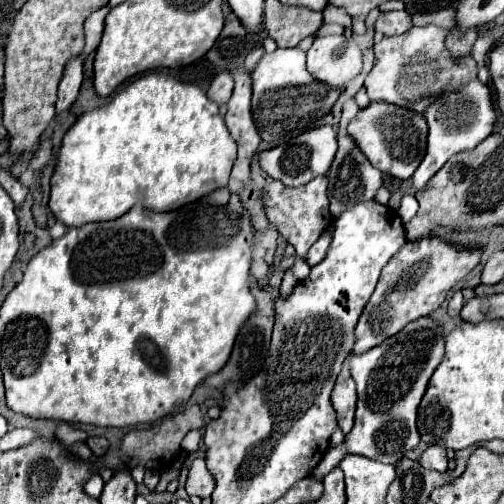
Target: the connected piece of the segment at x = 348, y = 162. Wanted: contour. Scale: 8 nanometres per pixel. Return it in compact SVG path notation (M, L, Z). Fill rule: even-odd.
M347 100L345 106L343 106L343 116L341 116L341 124L339 124L339 132L337 132L337 138L339 138L339 150L335 154L335 160L333 160L333 166L331 170L327 172L327 178L329 178L329 202L331 202L331 214L333 218L337 218L341 212L349 210L351 206L359 204L359 202L365 202L365 200L373 200L375 192L379 190L379 186L383 184L383 174L371 166L371 162L363 156L363 152L359 150L357 142L347 134L347 124L357 116L359 112L359 106L355 100Z

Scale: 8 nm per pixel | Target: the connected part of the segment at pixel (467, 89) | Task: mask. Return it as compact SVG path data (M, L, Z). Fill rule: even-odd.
M471 80L469 84L463 84L457 88L457 92L447 90L439 102L431 104L427 108L427 114L423 114L429 124L429 140L427 140L427 154L419 166L419 170L413 174L411 184L415 190L423 190L429 178L441 170L441 166L457 152L473 150L479 142L483 142L491 132L495 124L495 112L491 106L491 92L485 84L479 80Z

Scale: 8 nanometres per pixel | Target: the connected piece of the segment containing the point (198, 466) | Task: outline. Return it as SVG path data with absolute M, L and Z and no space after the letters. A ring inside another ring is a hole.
M197 458L189 470L189 480L187 480L187 494L189 496L199 496L199 498L209 498L211 492L215 490L215 478L209 474L205 460Z

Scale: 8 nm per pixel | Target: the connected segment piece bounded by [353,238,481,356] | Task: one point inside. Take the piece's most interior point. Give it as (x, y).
(416, 281)

